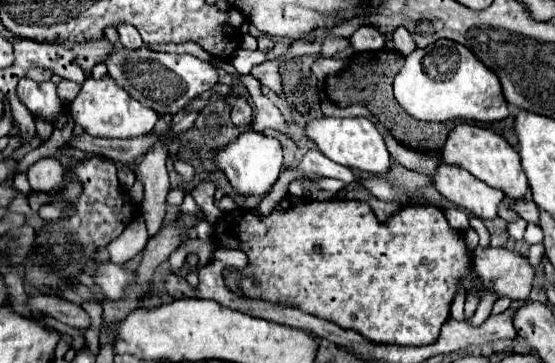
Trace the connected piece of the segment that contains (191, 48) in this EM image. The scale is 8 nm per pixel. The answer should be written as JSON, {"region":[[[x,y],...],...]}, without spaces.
{"region":[[[194,42],[180,44],[167,43],[167,45],[149,45],[149,47],[151,47],[151,49],[157,49],[157,51],[169,51],[169,53],[175,53],[178,55],[190,54],[209,63],[211,63],[213,58],[210,53]]]}

